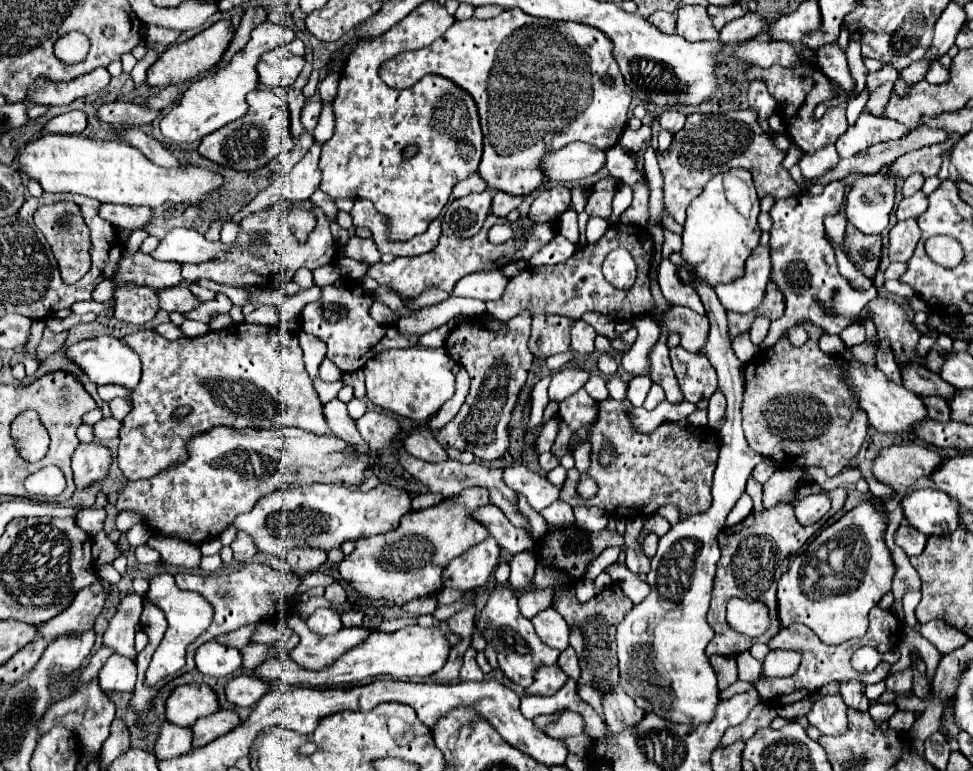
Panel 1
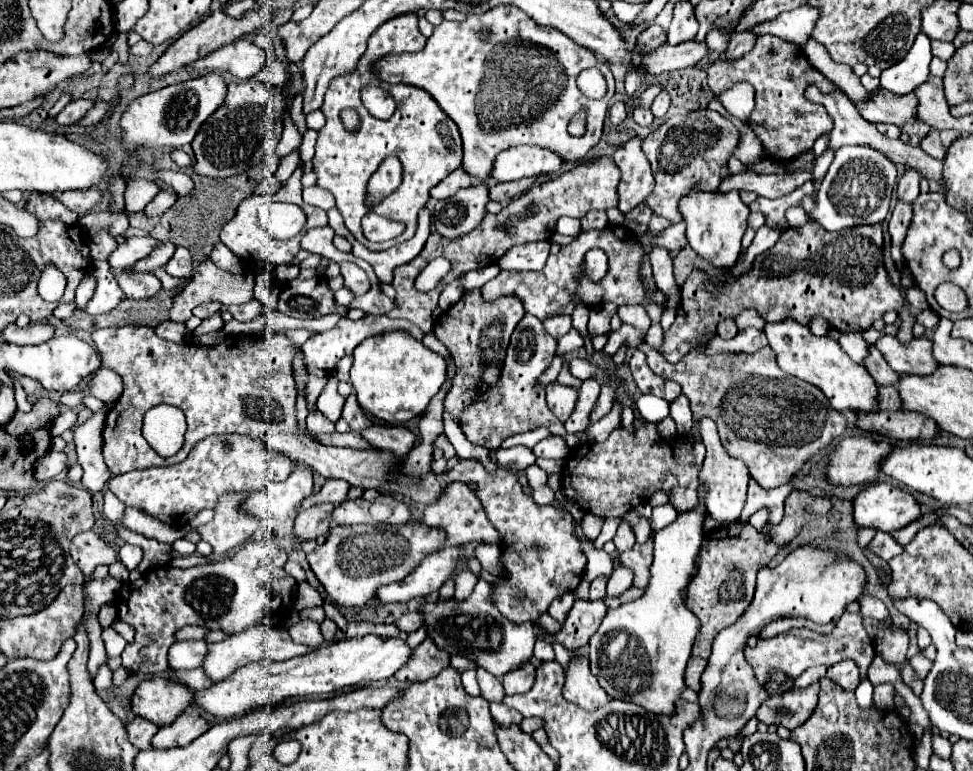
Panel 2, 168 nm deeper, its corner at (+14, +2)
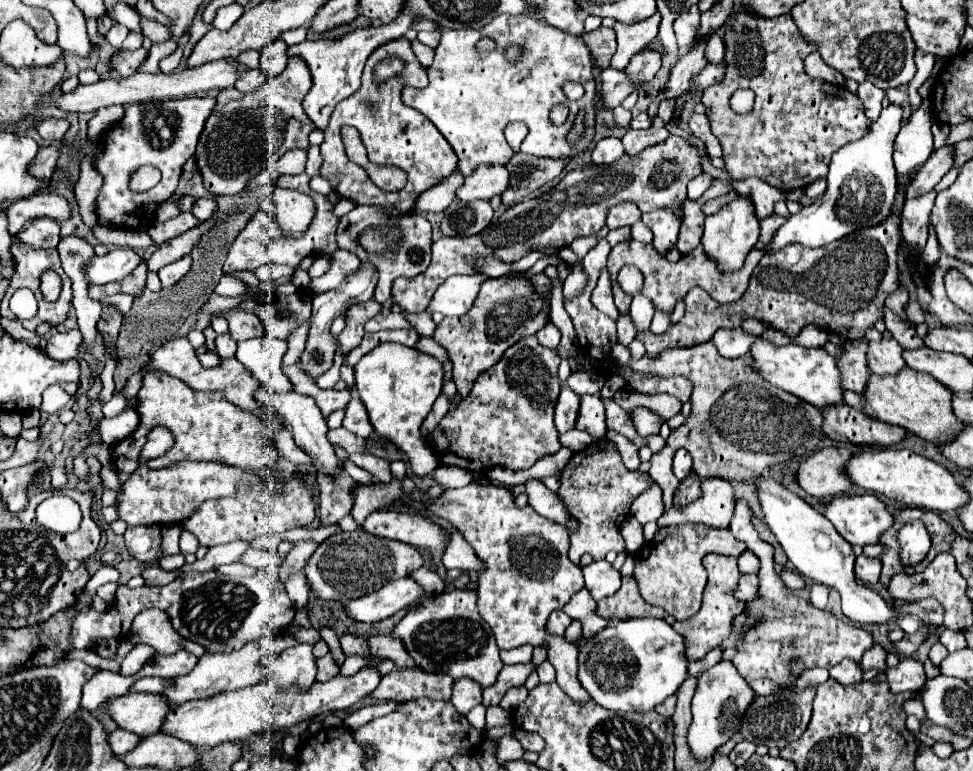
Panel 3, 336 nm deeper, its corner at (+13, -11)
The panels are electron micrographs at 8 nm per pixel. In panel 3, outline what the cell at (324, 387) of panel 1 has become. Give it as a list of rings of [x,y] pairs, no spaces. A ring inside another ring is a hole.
[[[343,472],[339,478],[317,474],[317,484],[321,522],[327,526],[345,518],[353,508],[353,490],[357,482]]]

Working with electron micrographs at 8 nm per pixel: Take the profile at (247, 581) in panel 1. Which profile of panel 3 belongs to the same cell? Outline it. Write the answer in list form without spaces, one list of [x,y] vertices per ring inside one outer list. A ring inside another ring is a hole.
[[[261,568],[253,576],[225,576],[217,570],[211,572],[185,572],[171,584],[163,588],[117,588],[117,602],[97,614],[97,610],[79,612],[75,620],[71,622],[71,646],[73,648],[87,648],[91,640],[118,639],[125,632],[129,632],[129,626],[133,618],[147,610],[147,608],[159,608],[165,610],[173,618],[173,628],[181,632],[181,636],[201,644],[207,652],[233,652],[243,648],[243,644],[251,640],[259,640],[261,636],[271,636],[275,632],[275,626],[279,620],[279,630],[287,628],[289,622],[293,622],[293,616],[297,612],[295,604],[289,600],[285,586],[279,580],[277,570]]]

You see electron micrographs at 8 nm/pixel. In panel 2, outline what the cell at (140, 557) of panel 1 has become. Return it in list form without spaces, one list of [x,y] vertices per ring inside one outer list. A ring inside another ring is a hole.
[[[124,543],[124,545],[120,547],[120,561],[122,561],[128,569],[136,569],[138,563],[142,561],[142,549],[136,547],[136,545]]]

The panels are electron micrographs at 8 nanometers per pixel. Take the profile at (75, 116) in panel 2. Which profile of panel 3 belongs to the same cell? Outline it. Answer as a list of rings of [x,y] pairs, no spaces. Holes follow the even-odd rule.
[[[43,118],[35,122],[35,130],[39,132],[41,138],[53,142],[53,140],[61,140],[63,134],[67,132],[67,122],[65,120],[55,120],[55,118]]]

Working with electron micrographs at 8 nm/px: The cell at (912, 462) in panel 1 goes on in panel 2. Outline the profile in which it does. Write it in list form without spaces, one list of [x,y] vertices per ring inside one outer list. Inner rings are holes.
[[[848,437],[842,439],[836,451],[830,455],[828,479],[834,485],[858,485],[878,481],[878,463],[882,455],[890,455],[894,449],[888,441],[876,441],[872,437]]]

